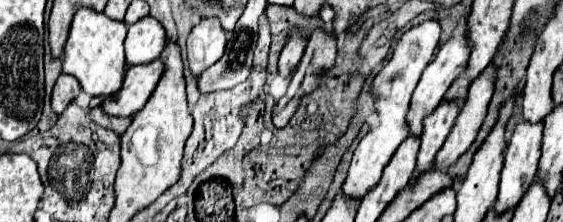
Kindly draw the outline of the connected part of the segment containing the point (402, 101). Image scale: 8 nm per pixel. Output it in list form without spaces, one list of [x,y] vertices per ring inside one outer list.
[[[424,21],[418,27],[412,27],[406,31],[400,41],[394,47],[392,59],[386,61],[386,67],[374,77],[372,81],[372,93],[376,95],[376,111],[380,115],[380,125],[376,129],[370,129],[370,133],[358,143],[352,165],[348,171],[348,177],[342,185],[344,197],[350,197],[354,201],[362,201],[368,191],[376,187],[376,183],[382,177],[384,167],[400,147],[400,143],[406,139],[406,109],[410,107],[410,97],[414,93],[414,85],[420,81],[422,71],[426,65],[432,61],[436,49],[438,49],[438,39],[440,39],[440,25],[438,21]]]

